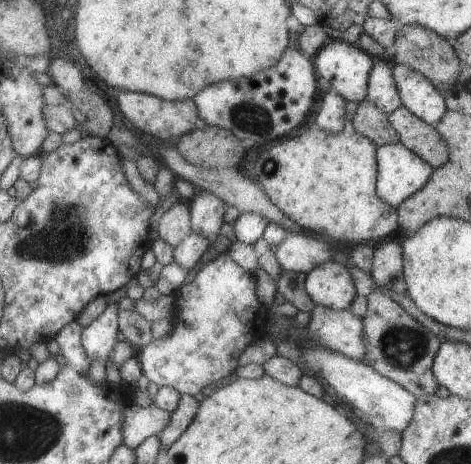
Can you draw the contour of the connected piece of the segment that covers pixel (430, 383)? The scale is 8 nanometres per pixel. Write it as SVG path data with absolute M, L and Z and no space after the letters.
M373 290L367 296L367 313L363 318L363 340L366 346L364 364L374 368L378 374L400 383L417 398L433 395L439 384L433 373L433 360L441 340L424 328L409 312L388 293Z

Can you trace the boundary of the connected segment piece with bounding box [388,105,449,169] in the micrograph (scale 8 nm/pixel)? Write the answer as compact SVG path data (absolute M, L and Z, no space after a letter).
M404 105L388 115L398 131L401 143L423 158L433 168L444 166L449 159L449 146L435 126L429 125Z

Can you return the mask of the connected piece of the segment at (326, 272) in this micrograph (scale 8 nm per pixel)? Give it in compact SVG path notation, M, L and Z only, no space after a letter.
M339 259L323 262L307 273L305 289L316 305L337 311L348 309L357 295L353 276Z

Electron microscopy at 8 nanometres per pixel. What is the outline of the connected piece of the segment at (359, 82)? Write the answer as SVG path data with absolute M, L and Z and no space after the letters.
M331 39L313 58L318 76L326 78L332 89L347 101L361 103L367 98L368 79L374 64L374 56L357 44Z

